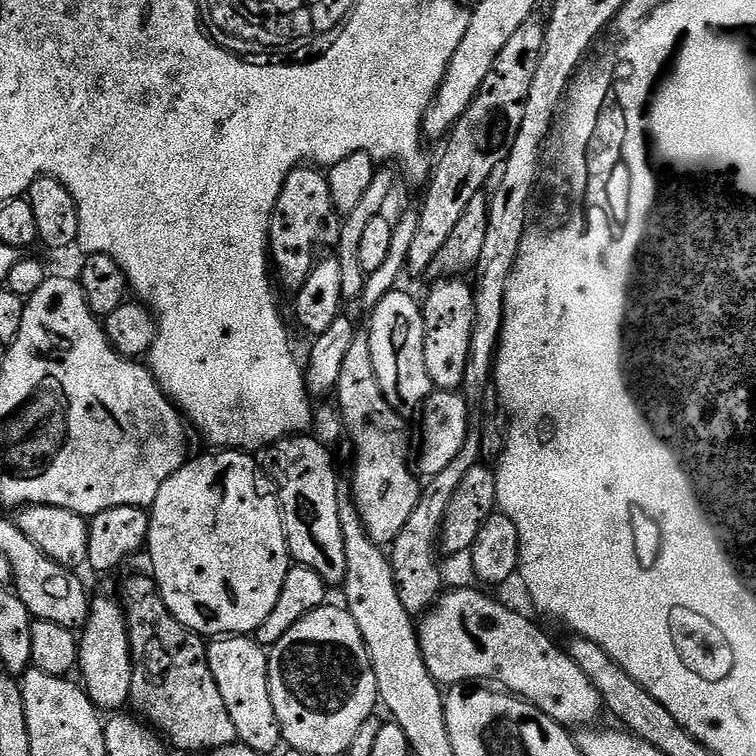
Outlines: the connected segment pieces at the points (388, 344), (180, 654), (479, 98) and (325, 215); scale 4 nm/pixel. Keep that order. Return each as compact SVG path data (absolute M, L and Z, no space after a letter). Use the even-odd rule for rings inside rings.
M387 292L371 309L366 335L370 358L374 364L378 386L386 402L401 414L415 413L434 389L426 374L424 357L424 313L418 300L408 292ZM416 408L416 409L415 409Z
M148 574L130 577L124 584L122 607L131 643L129 703L134 706L133 711L180 750L192 750L196 744L235 743L234 722L210 673L207 643L174 618L160 596L155 579Z
M531 18L518 26L518 31L510 37L510 42L506 42L502 54L494 58L494 66L490 66L490 74L486 74L486 82L482 82L466 114L458 118L458 122L448 133L443 145L444 153L437 164L435 161L426 181L428 189L424 192L424 201L418 205L418 231L410 241L406 261L409 273L422 277L427 273L434 254L438 254L438 250L446 244L446 238L450 238L454 226L458 226L466 206L470 206L470 198L481 195L483 188L480 187L488 179L493 179L494 173L503 165L508 147L512 145L514 138L518 138L524 103L530 94L544 45L544 25L543 19Z
M301 166L292 171L278 194L268 223L270 264L278 284L280 279L281 286L289 288L289 293L299 292L312 273L318 253L335 245L341 223L341 213L337 212L330 198L327 175L316 166Z

